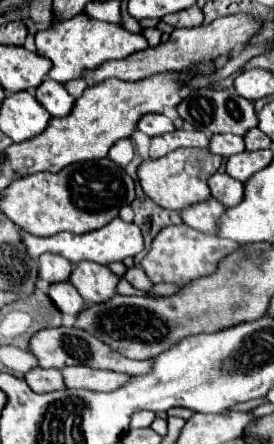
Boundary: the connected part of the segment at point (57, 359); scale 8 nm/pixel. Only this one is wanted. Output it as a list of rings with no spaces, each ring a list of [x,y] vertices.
[[[50,327],[50,329],[42,329],[38,331],[32,339],[30,339],[30,353],[36,355],[38,365],[44,369],[56,367],[56,369],[64,369],[68,365],[88,365],[94,369],[114,369],[114,371],[122,371],[122,373],[132,373],[132,375],[144,375],[150,373],[154,367],[154,359],[142,359],[142,361],[132,361],[122,357],[120,353],[112,351],[106,343],[98,341],[96,337],[92,337],[90,333],[76,329],[76,327]]]

